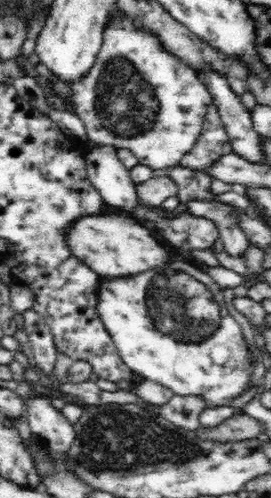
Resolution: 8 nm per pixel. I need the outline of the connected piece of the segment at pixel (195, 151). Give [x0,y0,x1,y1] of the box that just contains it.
[178,104,232,176]

